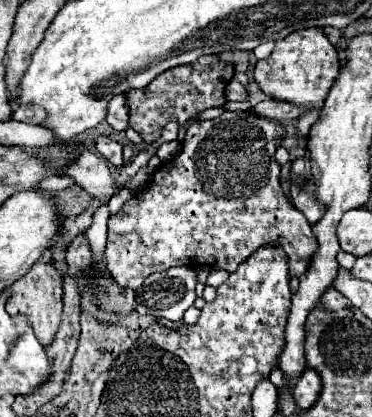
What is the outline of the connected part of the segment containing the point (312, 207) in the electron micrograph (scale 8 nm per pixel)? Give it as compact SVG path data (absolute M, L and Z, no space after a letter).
M308 156L296 158L292 162L290 176L292 176L292 198L294 198L294 206L308 218L310 224L316 224L324 216L326 208L314 196L316 182L314 182L314 178L310 174L310 158Z

